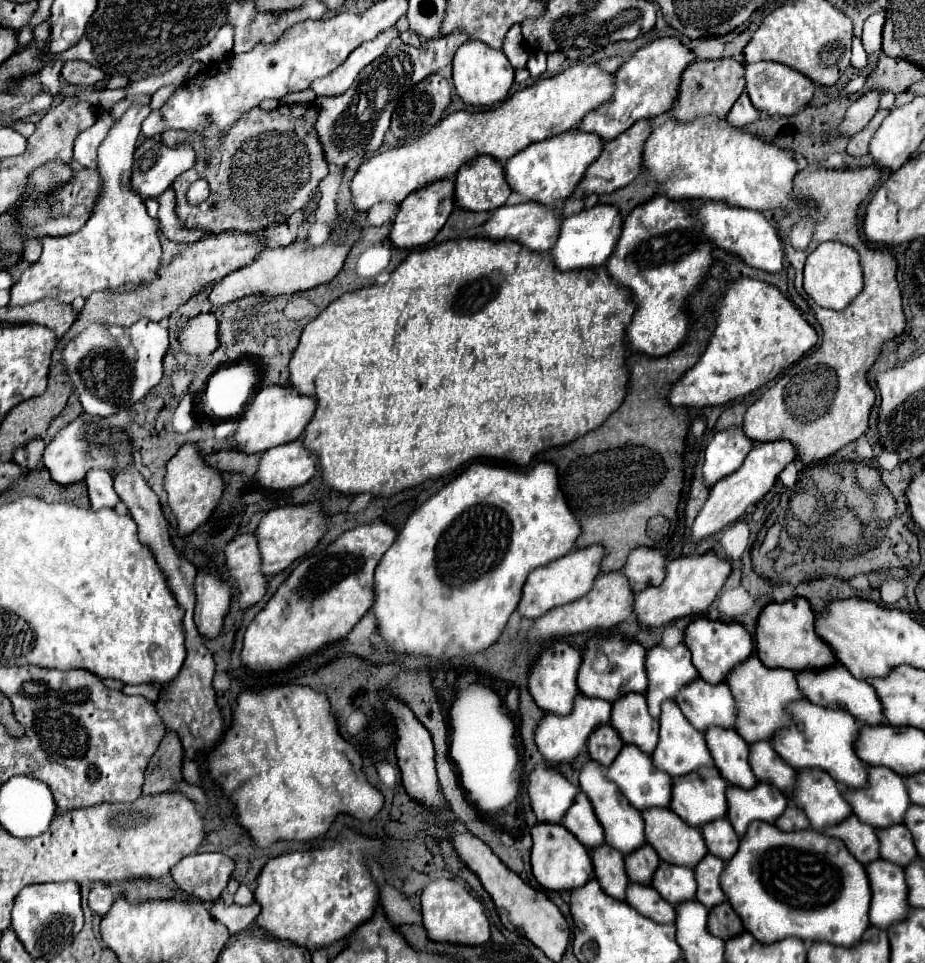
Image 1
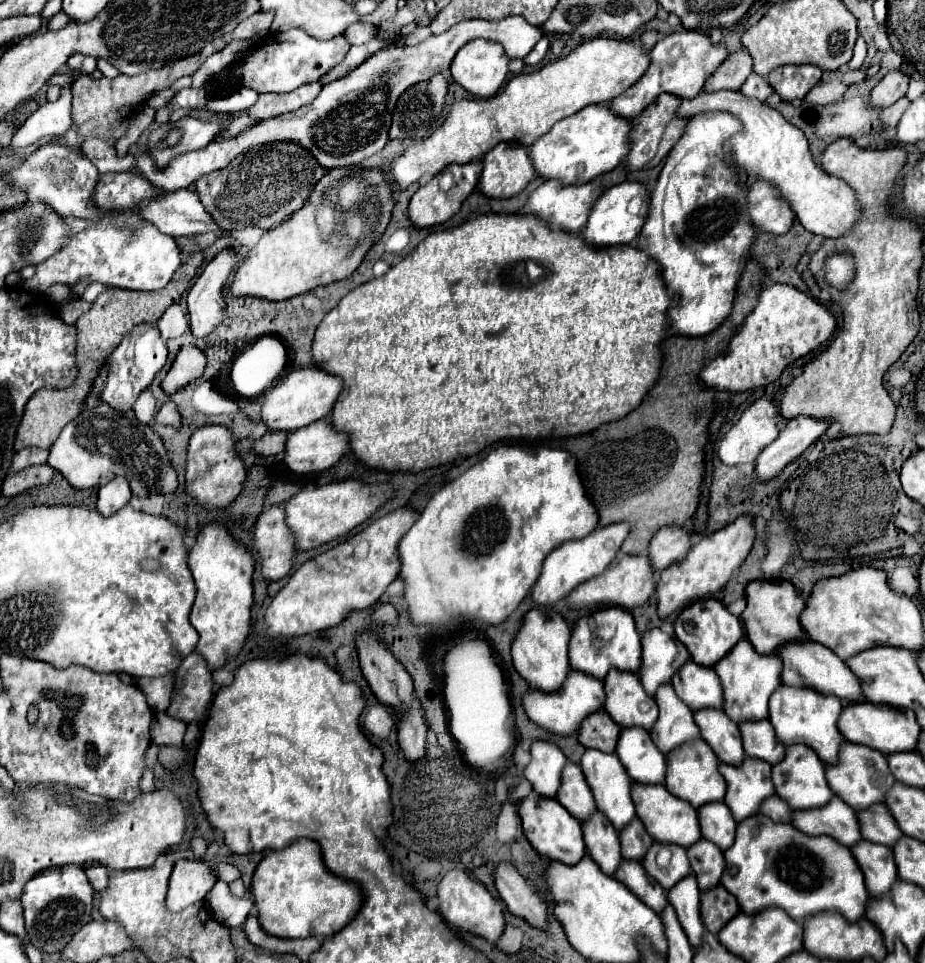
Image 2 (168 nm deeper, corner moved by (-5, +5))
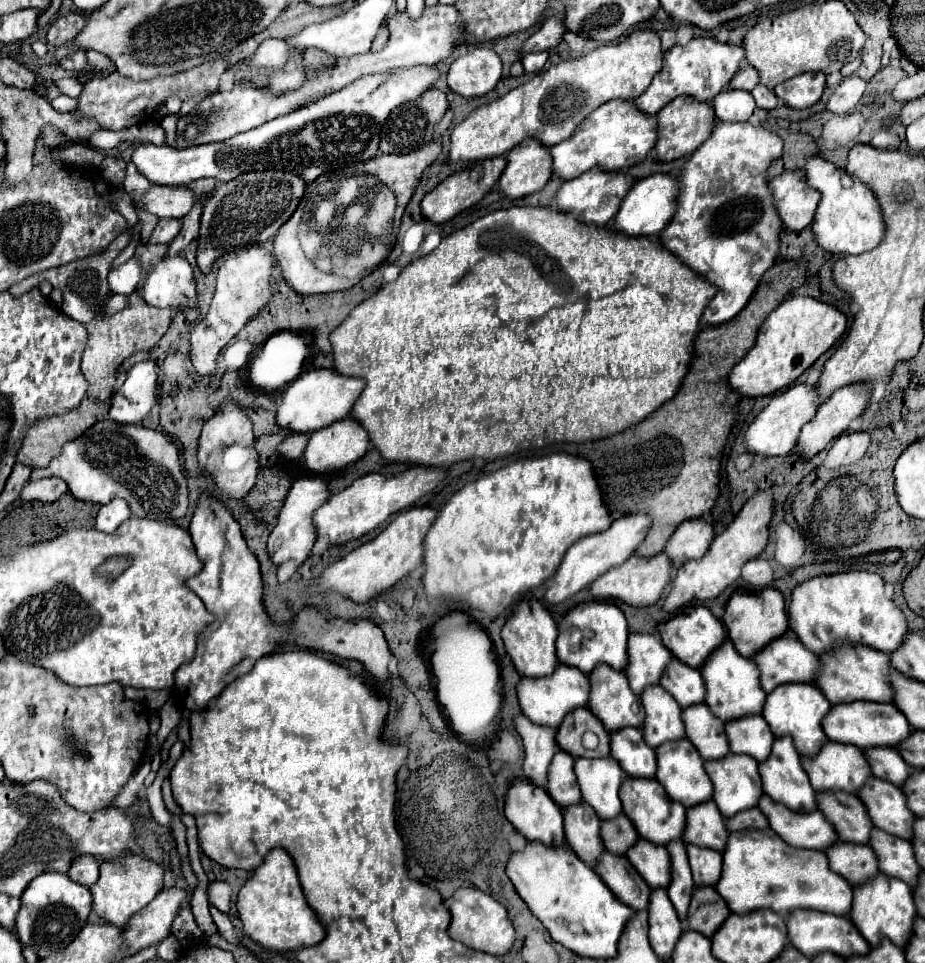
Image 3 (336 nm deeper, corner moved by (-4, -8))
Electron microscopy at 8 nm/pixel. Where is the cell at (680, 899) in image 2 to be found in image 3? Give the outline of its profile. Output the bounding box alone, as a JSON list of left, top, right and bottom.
[668,844,694,926]

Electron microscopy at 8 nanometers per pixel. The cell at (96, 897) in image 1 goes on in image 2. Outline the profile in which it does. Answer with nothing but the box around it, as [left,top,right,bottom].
[85,865,109,891]

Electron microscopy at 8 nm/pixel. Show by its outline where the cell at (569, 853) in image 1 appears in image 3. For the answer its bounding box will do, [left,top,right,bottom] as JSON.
[506,780,566,848]

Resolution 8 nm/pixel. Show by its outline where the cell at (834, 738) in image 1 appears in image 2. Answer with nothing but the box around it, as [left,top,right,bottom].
[769,685,843,763]

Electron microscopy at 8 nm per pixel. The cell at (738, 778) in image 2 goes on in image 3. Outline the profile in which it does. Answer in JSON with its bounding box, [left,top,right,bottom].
[706,754,764,818]

